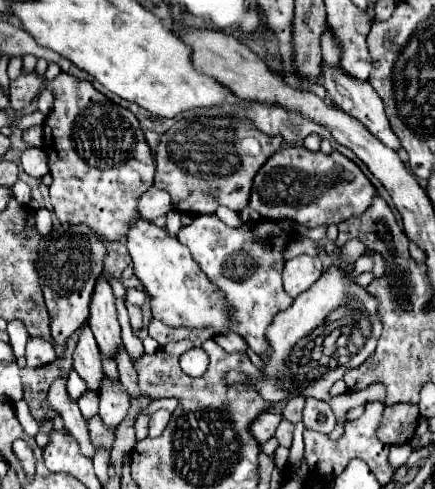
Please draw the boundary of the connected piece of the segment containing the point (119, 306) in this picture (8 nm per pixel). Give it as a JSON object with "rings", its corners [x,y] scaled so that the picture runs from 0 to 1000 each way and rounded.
{"rings":[[[267,613],[267,634],[271,634],[271,654],[276,654],[276,667],[280,667],[280,699],[294,716],[294,728],[303,736],[322,732],[331,712],[326,712],[326,695],[317,695],[317,687],[303,683],[303,671],[299,671],[299,658],[294,658],[294,634],[290,634],[290,622],[285,613]]]}

